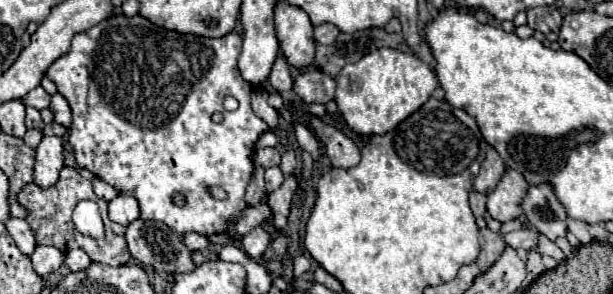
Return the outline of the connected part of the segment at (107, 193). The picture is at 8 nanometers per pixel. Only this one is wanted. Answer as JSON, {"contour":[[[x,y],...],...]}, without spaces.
{"contour":[[[94,177],[92,180],[92,185],[94,192],[98,195],[98,199],[104,199],[104,201],[112,201],[116,195],[118,195],[118,191],[112,187],[112,185],[108,185],[105,181],[98,177]]]}

